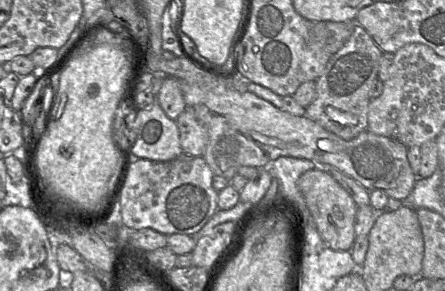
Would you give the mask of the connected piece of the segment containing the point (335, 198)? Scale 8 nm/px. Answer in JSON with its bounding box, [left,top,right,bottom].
[297,169,358,251]

